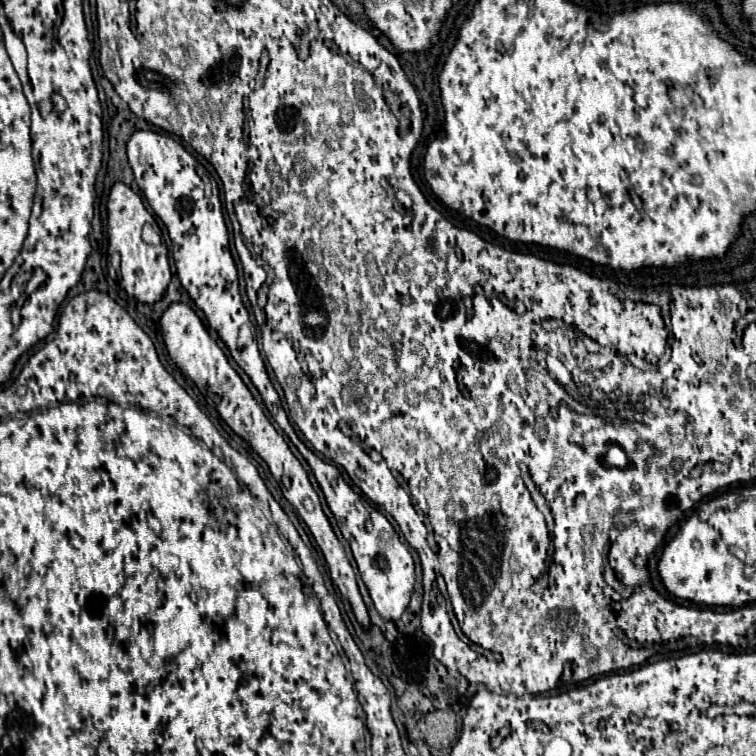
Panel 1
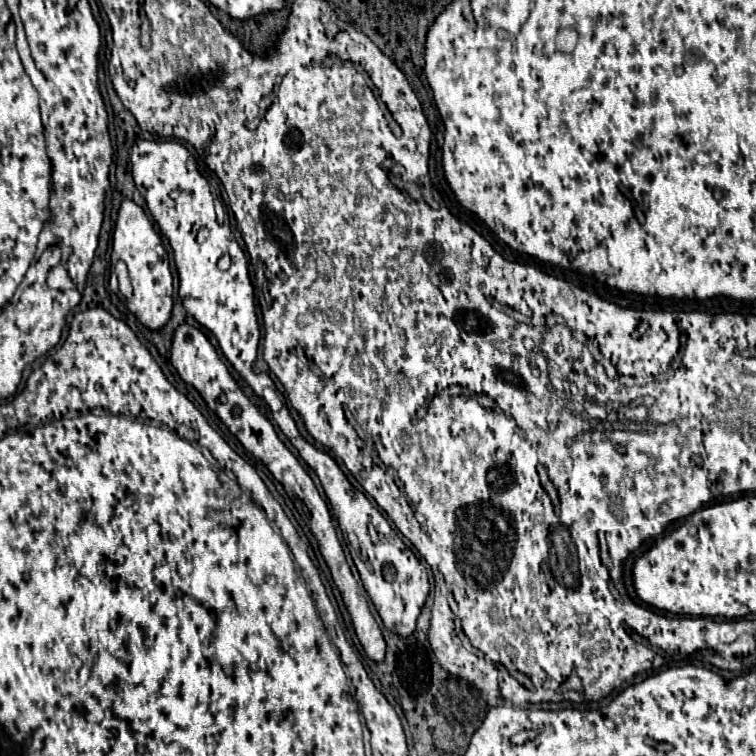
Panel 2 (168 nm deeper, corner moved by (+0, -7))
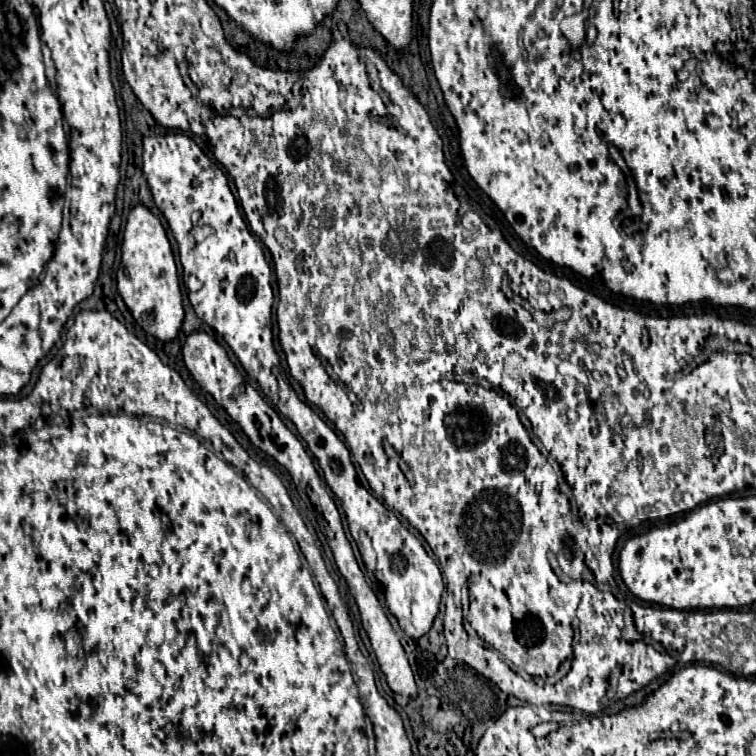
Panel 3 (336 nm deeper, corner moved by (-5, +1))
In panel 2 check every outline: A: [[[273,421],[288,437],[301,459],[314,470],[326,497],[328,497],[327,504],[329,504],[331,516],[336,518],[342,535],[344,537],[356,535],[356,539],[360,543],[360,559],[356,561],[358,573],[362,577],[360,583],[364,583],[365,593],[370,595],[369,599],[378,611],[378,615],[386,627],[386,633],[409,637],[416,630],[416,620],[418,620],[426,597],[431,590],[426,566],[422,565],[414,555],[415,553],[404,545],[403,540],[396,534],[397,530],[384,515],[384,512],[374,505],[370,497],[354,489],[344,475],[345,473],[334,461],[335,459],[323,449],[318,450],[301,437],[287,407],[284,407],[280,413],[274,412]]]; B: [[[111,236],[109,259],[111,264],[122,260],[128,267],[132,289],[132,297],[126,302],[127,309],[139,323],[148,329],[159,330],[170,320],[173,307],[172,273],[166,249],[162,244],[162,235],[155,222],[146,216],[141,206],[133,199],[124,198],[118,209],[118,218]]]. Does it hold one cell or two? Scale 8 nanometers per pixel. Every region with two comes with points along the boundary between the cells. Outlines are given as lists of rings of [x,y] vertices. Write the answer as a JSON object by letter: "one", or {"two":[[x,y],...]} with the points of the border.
{"A":"one","B":"one"}

